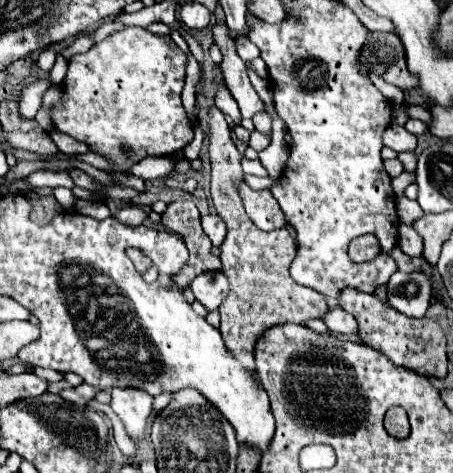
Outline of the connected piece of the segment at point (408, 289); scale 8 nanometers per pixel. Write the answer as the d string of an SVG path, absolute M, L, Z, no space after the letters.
M394 272L392 278L386 284L388 288L388 306L400 314L408 314L408 318L424 318L426 310L428 310L428 300L430 300L430 282L422 272L412 272L412 274L404 274L404 272Z

